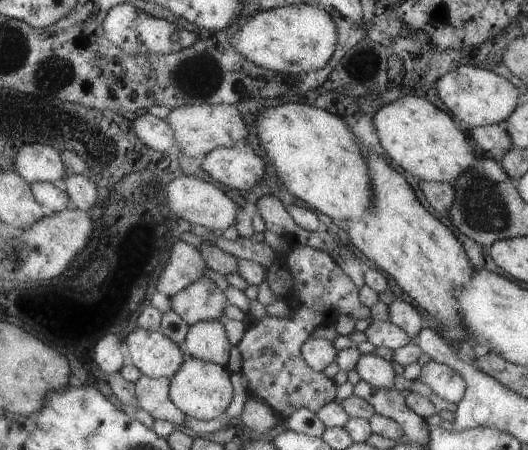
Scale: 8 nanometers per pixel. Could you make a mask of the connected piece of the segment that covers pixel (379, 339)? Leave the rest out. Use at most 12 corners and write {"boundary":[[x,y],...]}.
{"boundary":[[370,319],[359,337],[394,351],[411,342],[388,320]]}

